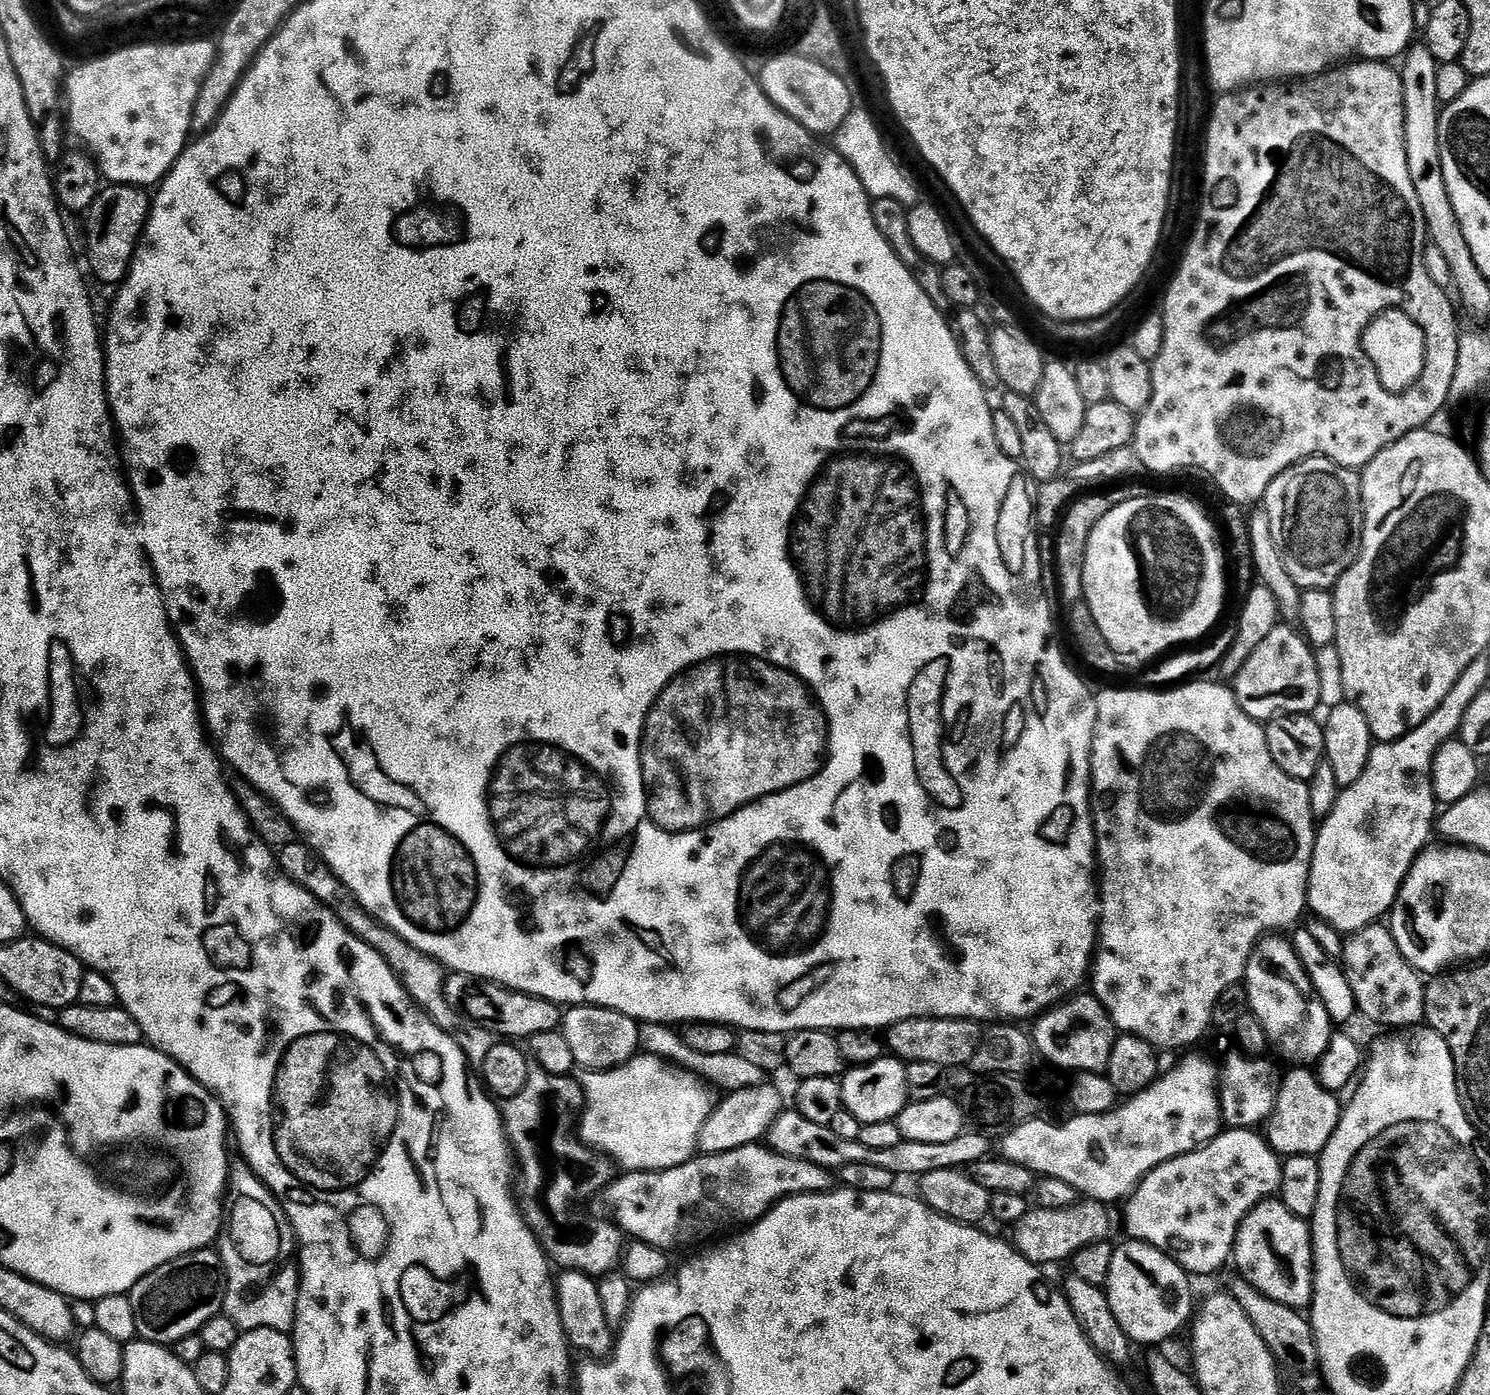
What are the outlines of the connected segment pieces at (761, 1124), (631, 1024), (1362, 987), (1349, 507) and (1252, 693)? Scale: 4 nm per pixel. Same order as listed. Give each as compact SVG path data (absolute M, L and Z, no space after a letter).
M771 1082L727 1093L723 1099L721 1104L719 1101L713 1107L712 1114L704 1124L700 1135L699 1151L709 1156L738 1150L747 1144L760 1144L786 1108L783 1094Z
M578 1004L569 1007L562 1016L562 1031L570 1046L570 1051L574 1053L576 1068L586 1072L608 1072L612 1068L620 1068L640 1052L640 1024L618 1010L610 1010L593 1004Z
M1377 922L1369 924L1360 932L1351 933L1344 941L1342 967L1354 990L1357 1013L1372 1019L1384 1030L1417 1027L1424 1020L1425 977L1416 971L1398 950L1391 927Z
M1311 456L1301 464L1288 468L1266 490L1262 501L1263 511L1268 513L1270 530L1282 562L1301 590L1309 588L1335 589L1336 584L1354 566L1360 557L1364 533L1364 499L1360 489L1361 473L1335 464L1324 456Z
M1277 623L1274 630L1250 658L1235 678L1234 691L1242 710L1252 720L1267 722L1278 716L1302 716L1315 713L1321 707L1316 653L1295 627Z

